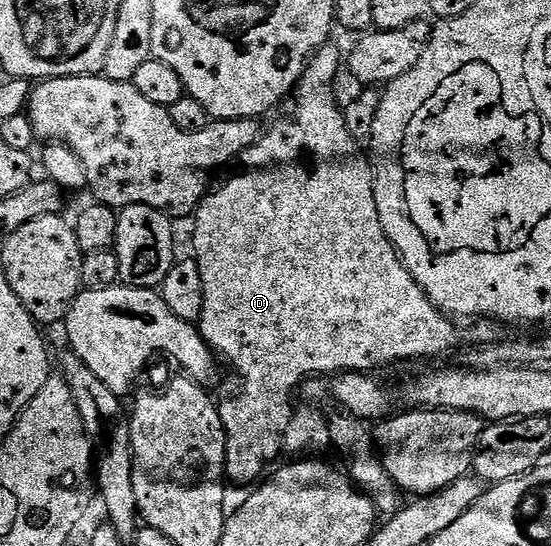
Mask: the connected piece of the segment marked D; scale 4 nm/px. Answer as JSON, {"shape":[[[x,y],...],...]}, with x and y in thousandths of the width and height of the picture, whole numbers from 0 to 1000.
{"shape":[[[595,77],[584,88],[574,93],[572,101],[557,114],[557,126],[550,130],[550,141],[544,143],[539,156],[539,178],[543,176],[543,200],[535,205],[535,220],[506,220],[494,234],[486,233],[477,247],[470,251],[470,258],[457,267],[450,278],[443,278],[437,288],[437,300],[445,306],[456,308],[450,315],[441,315],[436,322],[421,326],[414,337],[405,337],[397,346],[385,350],[381,355],[368,361],[361,379],[350,390],[350,405],[354,403],[354,462],[350,473],[361,482],[365,495],[365,516],[372,524],[372,560],[365,568],[365,582],[358,590],[358,599],[363,612],[372,619],[372,626],[381,634],[385,645],[407,668],[412,667],[428,681],[428,689],[421,696],[407,694],[405,703],[405,733],[397,740],[397,756],[401,758],[401,773],[412,789],[412,863],[408,866],[414,881],[428,879],[434,886],[448,886],[454,879],[468,881],[501,848],[497,846],[505,835],[510,835],[514,815],[514,795],[517,780],[525,777],[525,766],[532,753],[532,738],[528,740],[528,723],[535,718],[535,709],[541,707],[548,696],[557,696],[563,689],[593,689],[603,685],[621,685],[624,681],[662,681],[672,683],[673,674],[688,674],[693,667],[724,667],[730,659],[757,659],[760,656],[775,656],[779,652],[804,652],[817,637],[826,637],[833,630],[833,601],[824,584],[813,579],[811,573],[802,571],[800,566],[764,531],[764,524],[750,509],[750,502],[742,502],[742,495],[731,484],[730,473],[724,469],[724,460],[713,451],[713,443],[699,429],[699,421],[691,414],[691,399],[684,392],[684,363],[681,361],[681,310],[673,304],[668,280],[652,273],[653,258],[641,245],[633,245],[633,231],[630,229],[630,216],[624,200],[615,198],[615,190],[608,185],[608,137],[613,136],[615,125],[619,132],[619,95],[606,88],[606,79]]]}

